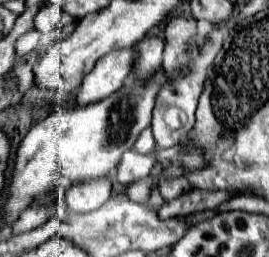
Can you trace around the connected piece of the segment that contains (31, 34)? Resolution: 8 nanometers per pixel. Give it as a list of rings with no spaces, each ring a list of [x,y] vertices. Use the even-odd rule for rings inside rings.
[[[32,29],[16,41],[16,53],[22,57],[22,55],[30,53],[32,49],[36,49],[38,45],[40,45],[40,33],[36,29]]]

